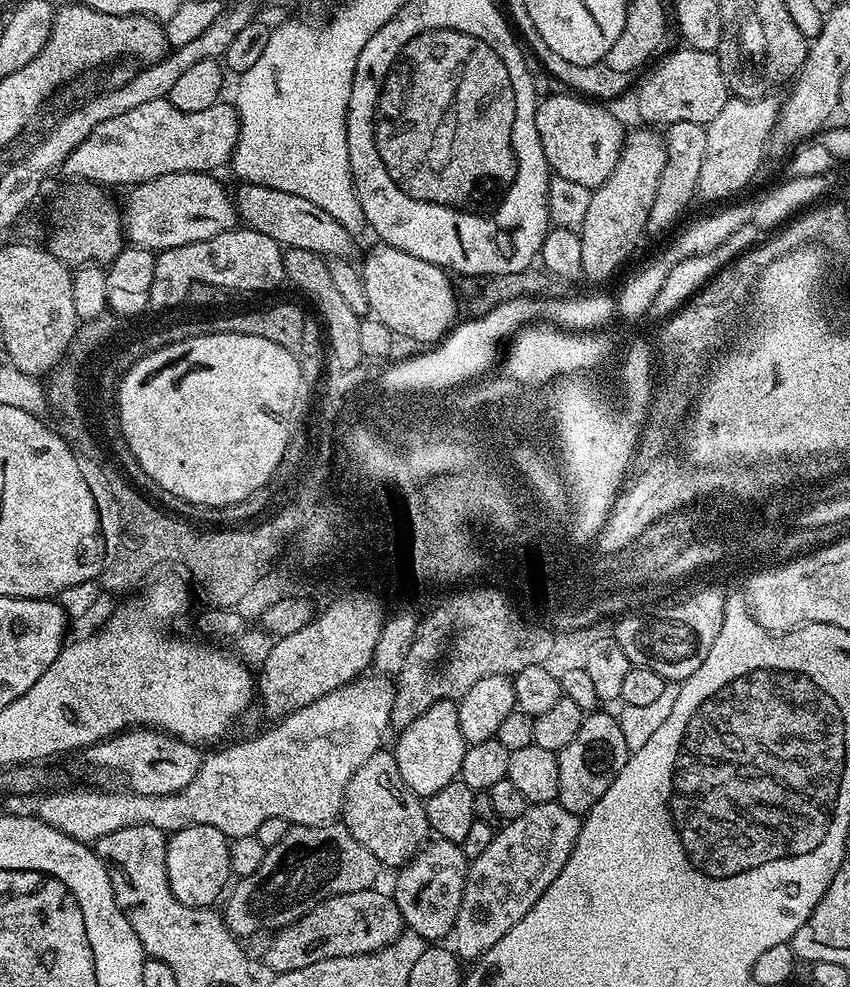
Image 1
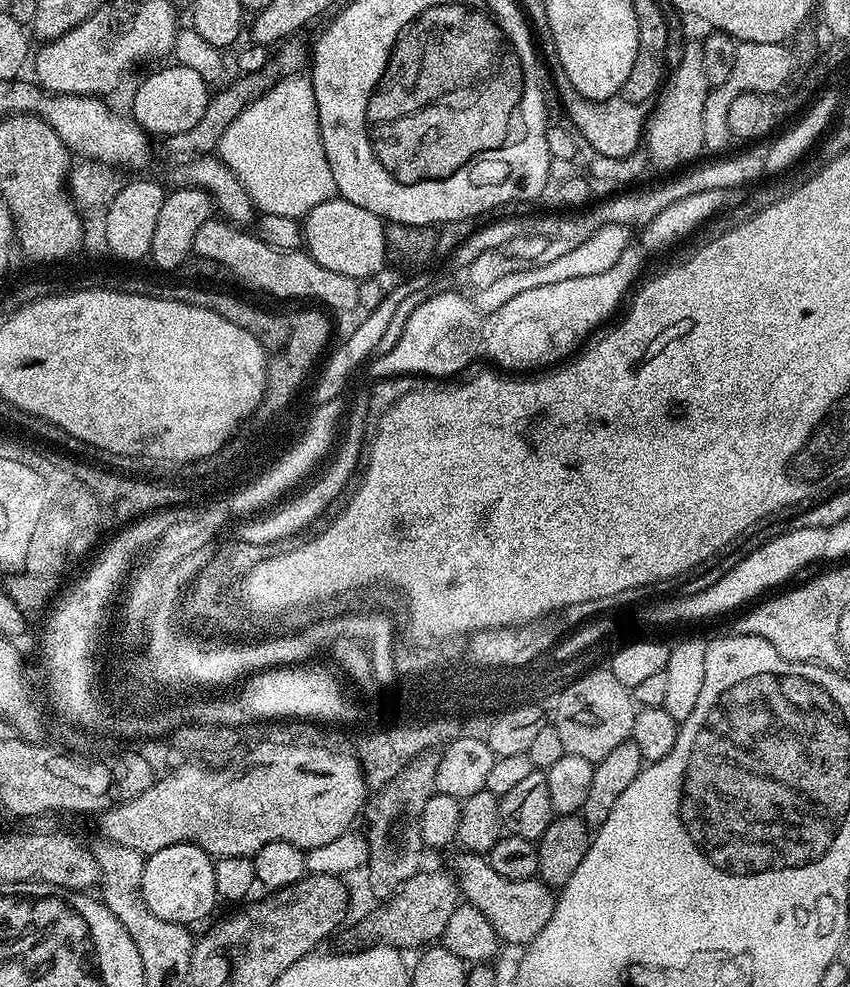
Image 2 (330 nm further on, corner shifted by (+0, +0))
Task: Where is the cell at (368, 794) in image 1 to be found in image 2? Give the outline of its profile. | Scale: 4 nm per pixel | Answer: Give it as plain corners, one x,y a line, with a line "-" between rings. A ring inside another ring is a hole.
461,853
456,860
454,874
461,897
487,916
487,920
503,943
526,946
542,927
553,917
555,893
542,880
532,877
528,880
502,878
495,873
488,860
479,853

